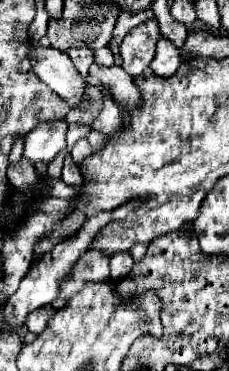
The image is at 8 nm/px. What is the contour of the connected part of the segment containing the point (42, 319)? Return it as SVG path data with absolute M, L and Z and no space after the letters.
M41 307L39 311L33 311L29 317L27 317L27 329L31 331L31 333L41 333L45 327L47 327L47 323L49 323L49 319L55 315L55 307Z

